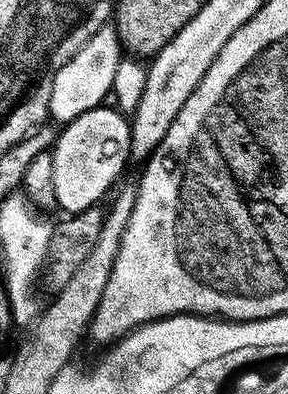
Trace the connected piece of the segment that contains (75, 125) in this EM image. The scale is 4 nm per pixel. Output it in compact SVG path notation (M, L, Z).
M107 107L94 108L72 120L60 131L55 142L51 152L53 190L57 190L56 205L60 209L63 207L64 213L84 212L87 208L96 207L99 199L116 187L115 179L131 160L131 125L128 117L114 107Z

